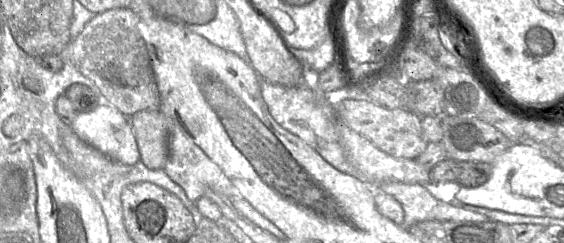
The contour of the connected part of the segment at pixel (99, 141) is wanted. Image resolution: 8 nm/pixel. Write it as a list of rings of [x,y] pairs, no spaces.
[[[102,102],[89,113],[78,113],[71,128],[85,143],[99,150],[115,162],[133,166],[140,161],[140,152],[128,118],[114,106]]]

